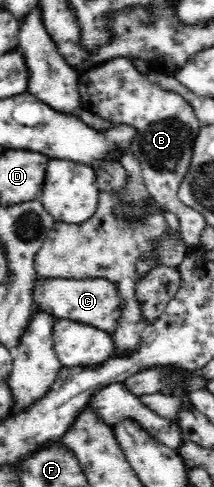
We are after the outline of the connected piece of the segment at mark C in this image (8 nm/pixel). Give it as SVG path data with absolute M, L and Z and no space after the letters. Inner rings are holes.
M39 278L34 283L33 296L37 311L49 313L56 319L65 319L87 323L93 327L105 330L107 333L115 331L120 317L122 302L115 283L107 279L62 279Z

